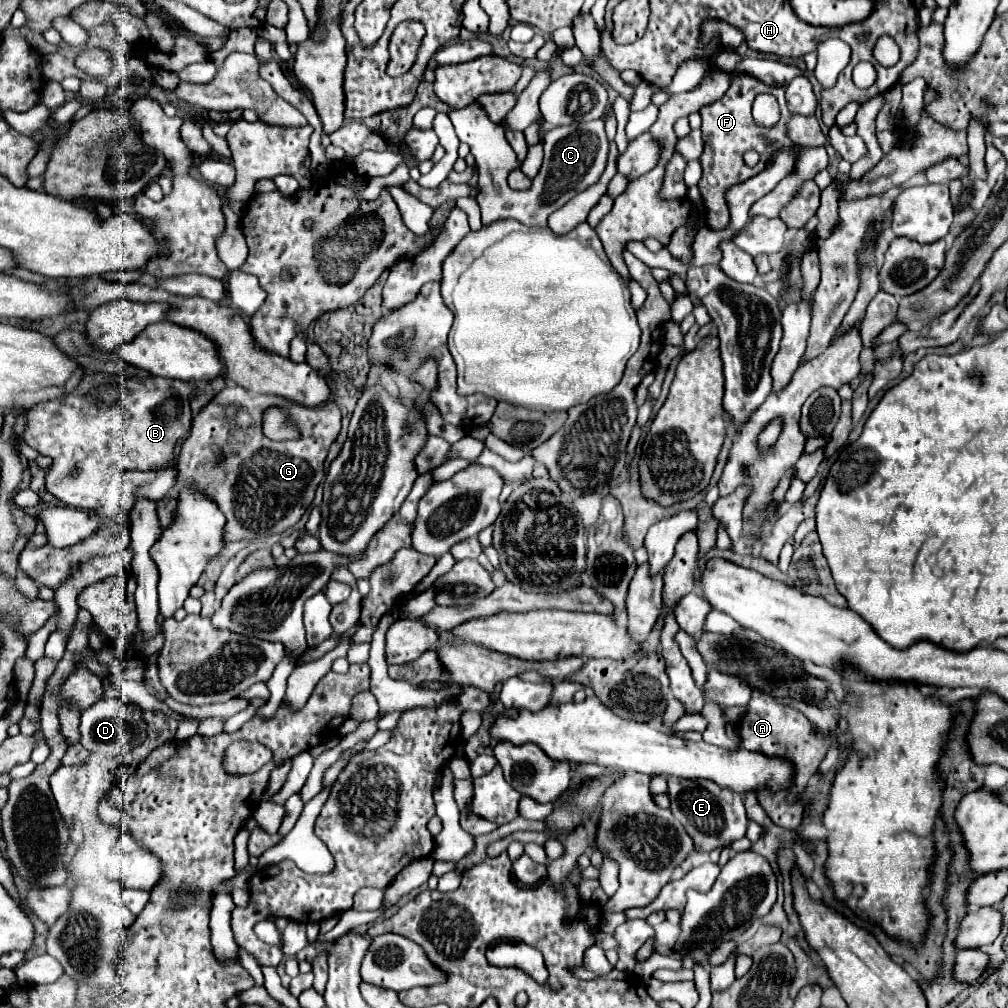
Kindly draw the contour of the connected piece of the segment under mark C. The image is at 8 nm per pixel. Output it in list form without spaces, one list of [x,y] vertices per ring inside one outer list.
[[[470,103],[468,107],[452,111],[450,121],[458,139],[470,147],[478,165],[480,195],[476,201],[480,205],[484,225],[500,219],[516,219],[526,227],[546,227],[548,215],[586,187],[594,185],[607,165],[610,141],[604,133],[602,119],[578,123],[576,127],[554,127],[544,133],[544,163],[540,175],[532,179],[532,187],[528,191],[510,191],[506,178],[512,171],[520,169],[520,159],[504,137],[504,129],[484,115],[480,103]]]

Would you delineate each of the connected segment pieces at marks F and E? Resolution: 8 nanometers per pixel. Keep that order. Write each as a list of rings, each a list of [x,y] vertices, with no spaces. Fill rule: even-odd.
[[[736,75],[728,87],[728,91],[712,105],[702,107],[700,115],[702,115],[702,135],[704,135],[704,151],[700,155],[700,165],[702,165],[702,179],[698,183],[702,201],[706,205],[706,225],[712,231],[720,231],[726,229],[730,225],[730,213],[728,207],[724,203],[724,189],[736,183],[742,183],[754,175],[758,175],[760,171],[764,171],[768,159],[778,153],[778,151],[794,151],[796,155],[800,155],[800,145],[792,143],[786,135],[788,131],[788,121],[792,117],[792,113],[786,107],[786,113],[782,113],[782,119],[776,127],[766,129],[766,127],[758,127],[752,119],[750,113],[750,105],[754,95],[758,93],[772,93],[778,103],[784,103],[784,87],[782,85],[764,85],[760,81],[756,81],[754,77],[748,75]],[[754,149],[760,153],[760,163],[756,167],[746,167],[742,161],[742,153]]]
[[[666,777],[666,781],[670,795],[670,811],[686,827],[700,853],[708,853],[714,847],[720,847],[728,841],[736,841],[746,835],[748,819],[746,819],[744,803],[736,791],[720,787],[718,783],[712,783],[708,779]]]

